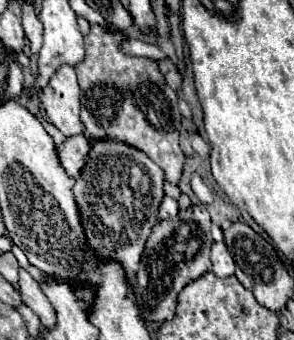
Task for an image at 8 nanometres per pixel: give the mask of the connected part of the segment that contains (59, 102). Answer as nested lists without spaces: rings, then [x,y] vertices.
[[[62,65],[52,75],[48,87],[44,87],[40,101],[50,123],[54,123],[64,135],[84,133],[80,121],[80,87],[74,67]]]

